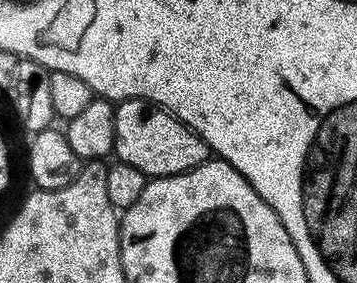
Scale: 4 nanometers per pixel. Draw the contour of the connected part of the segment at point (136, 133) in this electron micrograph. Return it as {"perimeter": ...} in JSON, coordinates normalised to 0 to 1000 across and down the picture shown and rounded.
{"perimeter":[[[359,350],[322,371],[322,537],[319,551],[336,569],[361,576],[361,590],[384,590],[415,633],[429,625],[482,625],[499,611],[524,611],[549,597],[583,565],[580,509],[518,435],[499,428],[465,385],[426,371],[420,357],[398,350]]]}

